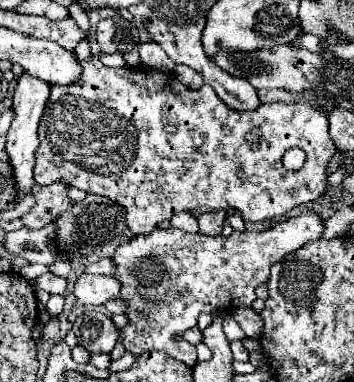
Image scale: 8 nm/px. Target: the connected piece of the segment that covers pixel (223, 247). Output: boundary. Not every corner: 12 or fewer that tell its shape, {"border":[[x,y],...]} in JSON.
{"border":[[319,212],[231,236],[155,228],[115,250],[135,356],[201,312],[251,306],[271,264],[325,230]]}

